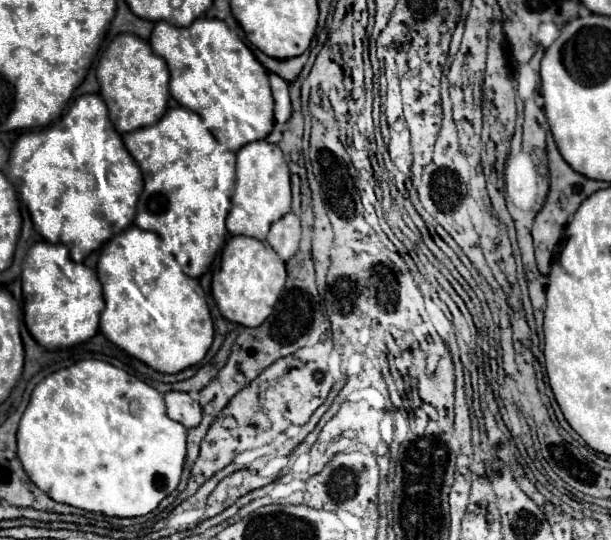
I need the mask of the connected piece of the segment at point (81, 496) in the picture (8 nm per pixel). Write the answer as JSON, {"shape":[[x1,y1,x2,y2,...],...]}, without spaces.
{"shape":[[80,360,36,384,18,426,18,458,30,480,54,502,106,516,134,518,152,512,176,490,186,458,186,428,166,414,164,396,136,376,102,360]]}

